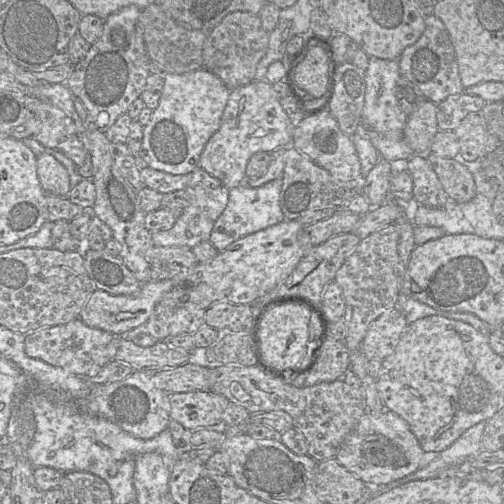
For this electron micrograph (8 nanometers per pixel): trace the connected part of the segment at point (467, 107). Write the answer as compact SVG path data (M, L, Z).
M462 93L436 104L437 125L440 131L454 131L469 114L479 113L486 102L479 96Z

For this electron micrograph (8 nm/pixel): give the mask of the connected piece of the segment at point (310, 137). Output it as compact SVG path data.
M328 109L316 115L305 115L294 128L292 145L338 180L351 181L361 175L361 165L352 138L340 130Z

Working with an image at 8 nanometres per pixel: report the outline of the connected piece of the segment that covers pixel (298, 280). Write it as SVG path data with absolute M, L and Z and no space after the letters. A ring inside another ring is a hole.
M346 233L334 236L322 244L310 247L292 273L282 283L251 304L246 304L253 305L253 317L257 318L268 301L283 300L287 298L303 298L320 306L322 293L325 287L335 280L337 271L348 256L356 250L360 242L361 239L355 233Z

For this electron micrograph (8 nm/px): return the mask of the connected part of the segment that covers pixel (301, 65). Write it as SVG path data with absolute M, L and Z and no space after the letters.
M319 46L312 47L293 69L297 86L311 98L326 96L329 84L330 62L327 52Z

